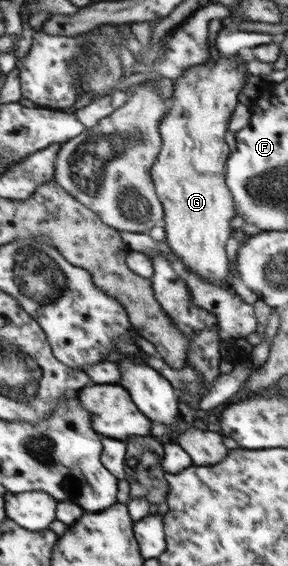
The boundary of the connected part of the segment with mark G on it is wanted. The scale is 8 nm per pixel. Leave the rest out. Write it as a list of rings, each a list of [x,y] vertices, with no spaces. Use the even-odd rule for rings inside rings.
[[[219,55],[218,60],[212,61],[208,59],[206,63],[198,63],[198,65],[192,65],[188,67],[178,79],[174,80],[174,95],[170,99],[169,109],[167,115],[159,126],[159,133],[161,136],[162,146],[156,163],[151,166],[150,176],[153,179],[154,187],[156,188],[156,194],[163,207],[164,221],[165,221],[165,241],[172,253],[182,259],[182,263],[192,269],[192,273],[196,273],[198,277],[202,279],[208,279],[208,281],[224,281],[230,273],[230,263],[228,263],[228,252],[226,252],[228,239],[230,239],[230,221],[234,217],[234,198],[232,198],[232,192],[229,190],[228,183],[224,183],[224,167],[228,167],[226,161],[228,160],[228,145],[224,141],[224,133],[226,133],[226,127],[228,127],[228,119],[232,117],[233,110],[238,104],[238,92],[242,90],[244,82],[246,82],[246,63],[244,59],[236,55],[236,57],[222,57]]]

